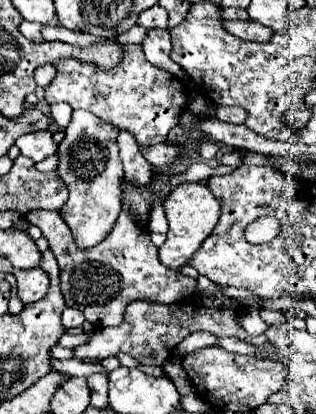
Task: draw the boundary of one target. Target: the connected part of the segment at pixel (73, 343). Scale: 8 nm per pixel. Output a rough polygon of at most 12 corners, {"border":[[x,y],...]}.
{"border":[[81,332],[77,336],[63,334],[59,346],[77,348],[91,338],[91,334]]}

